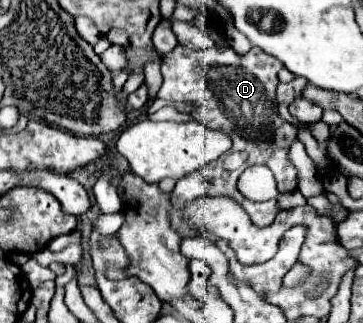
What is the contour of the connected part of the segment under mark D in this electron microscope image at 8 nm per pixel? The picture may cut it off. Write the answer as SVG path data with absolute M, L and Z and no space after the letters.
M177 46L163 58L161 64L163 86L159 90L159 98L169 102L193 102L197 106L193 112L195 120L225 132L233 140L231 150L203 170L209 180L207 194L235 198L257 224L269 224L275 218L279 212L277 200L247 200L237 190L237 180L245 168L255 164L269 166L275 174L279 194L293 192L299 184L297 168L289 160L289 148L297 140L299 126L283 120L275 104L275 90L279 84L277 72L281 68L283 64L263 50L237 54L231 46L211 46L209 50L189 50L185 46Z

